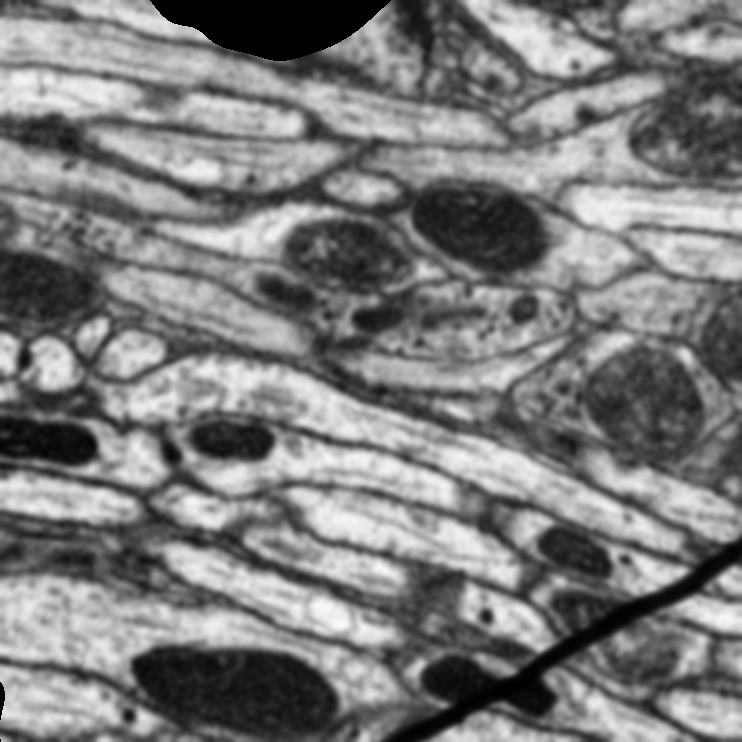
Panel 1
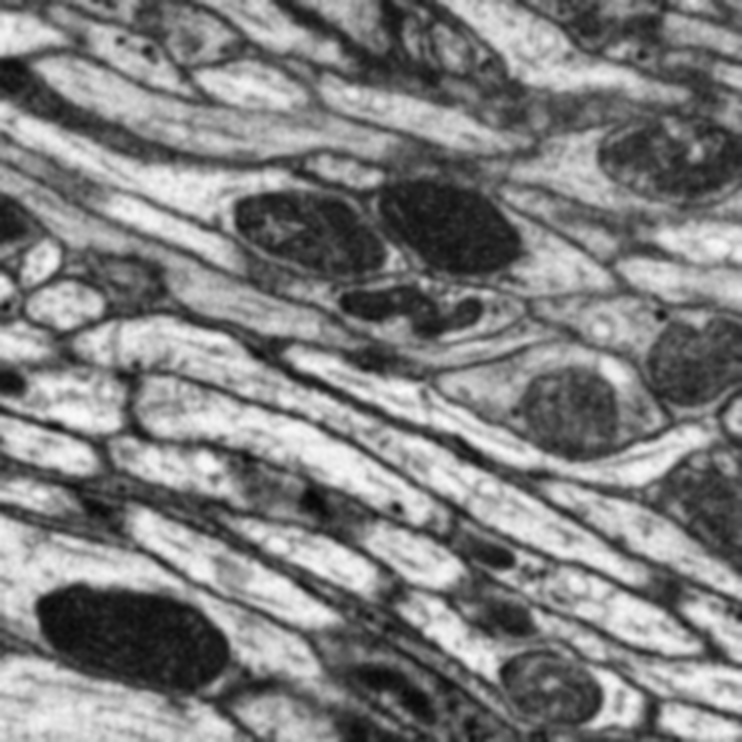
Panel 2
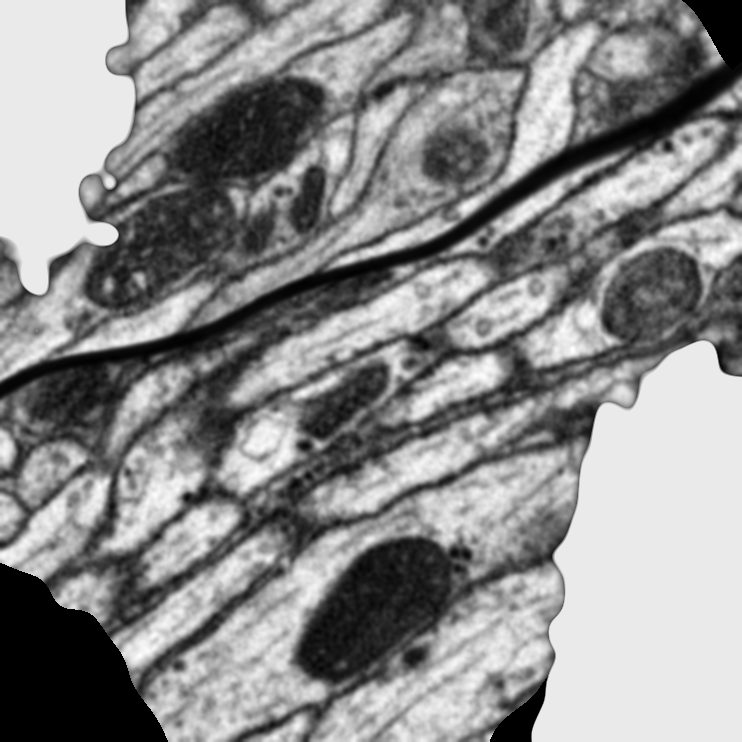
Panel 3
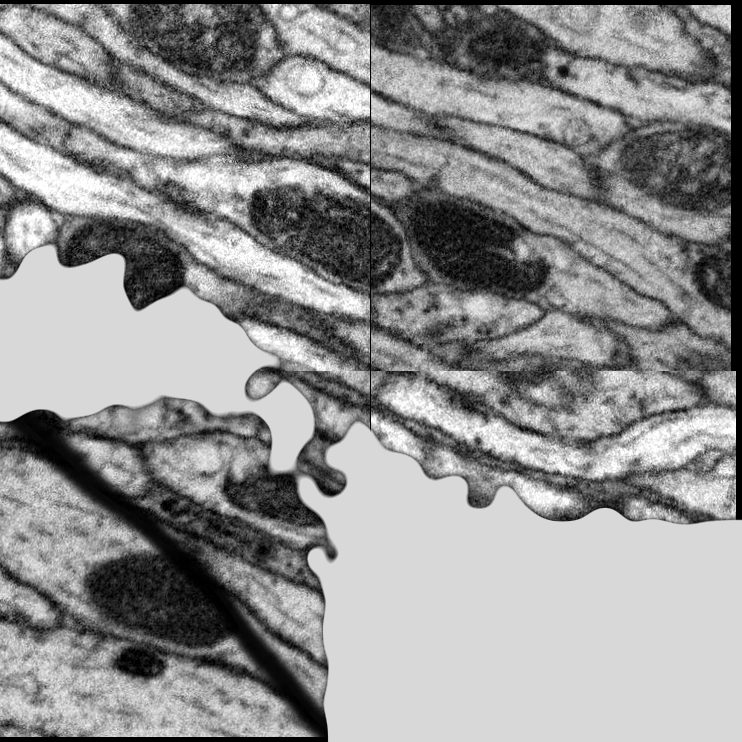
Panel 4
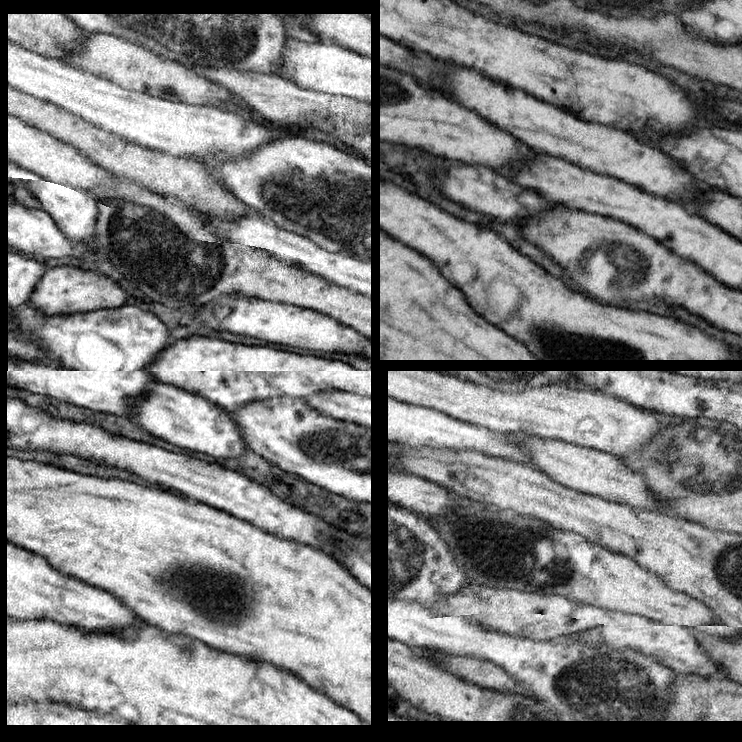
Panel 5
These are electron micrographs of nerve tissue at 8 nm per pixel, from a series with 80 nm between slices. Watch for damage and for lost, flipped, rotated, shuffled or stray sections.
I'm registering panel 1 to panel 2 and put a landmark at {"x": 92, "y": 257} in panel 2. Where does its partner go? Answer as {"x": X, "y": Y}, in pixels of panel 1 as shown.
{"x": 141, "y": 310}

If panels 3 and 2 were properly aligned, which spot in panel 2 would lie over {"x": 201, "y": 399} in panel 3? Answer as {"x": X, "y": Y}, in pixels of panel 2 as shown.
{"x": 199, "y": 391}

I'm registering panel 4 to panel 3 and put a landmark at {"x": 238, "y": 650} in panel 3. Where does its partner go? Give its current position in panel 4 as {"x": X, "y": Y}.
{"x": 57, "y": 499}

